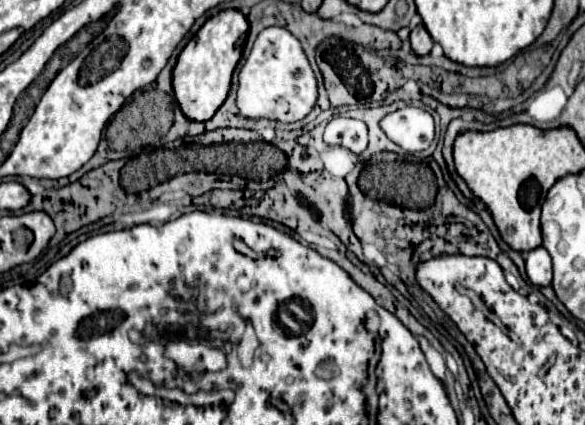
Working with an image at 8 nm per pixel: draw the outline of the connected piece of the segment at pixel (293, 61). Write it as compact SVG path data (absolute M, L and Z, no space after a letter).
M266 28L258 34L254 48L240 70L238 108L246 118L270 118L280 122L302 120L316 104L318 88L302 44L284 28Z

